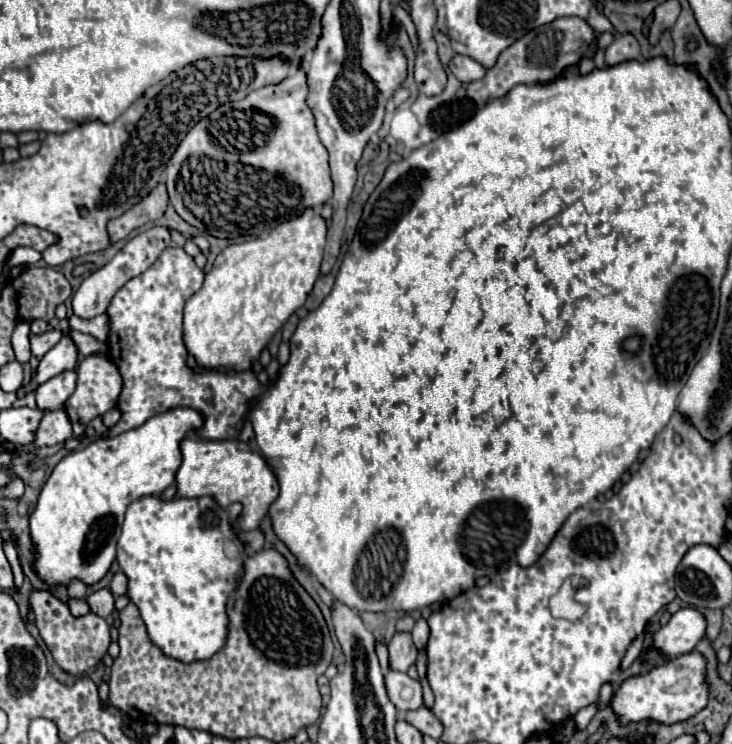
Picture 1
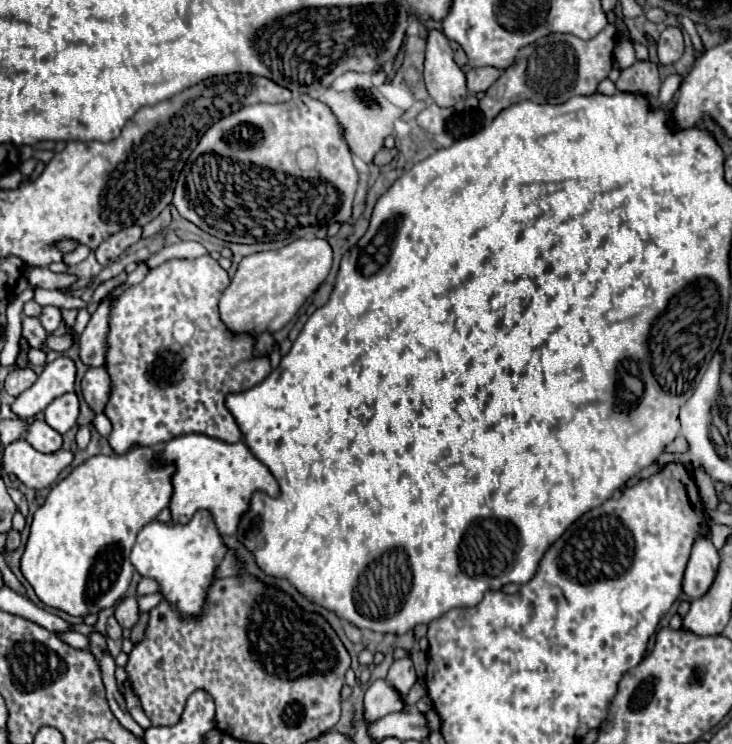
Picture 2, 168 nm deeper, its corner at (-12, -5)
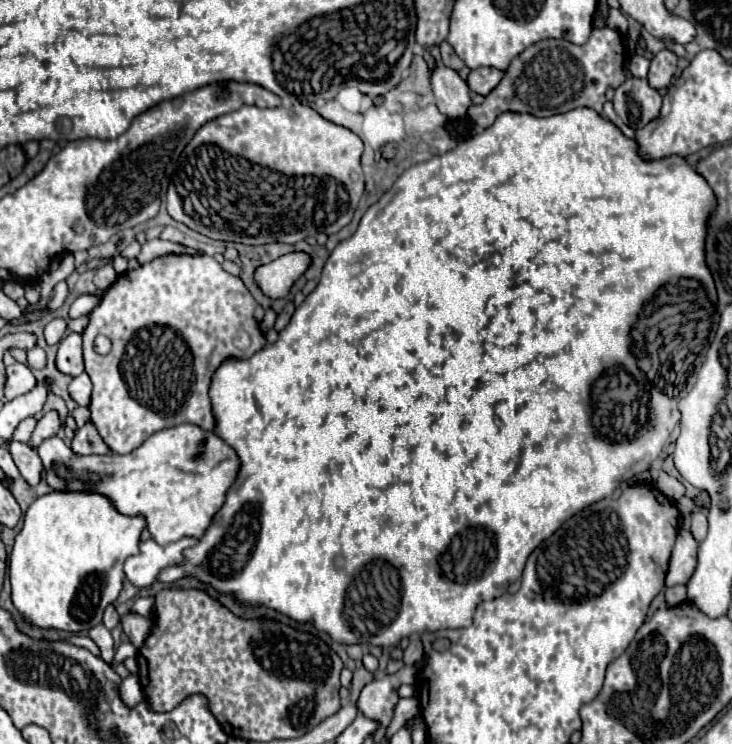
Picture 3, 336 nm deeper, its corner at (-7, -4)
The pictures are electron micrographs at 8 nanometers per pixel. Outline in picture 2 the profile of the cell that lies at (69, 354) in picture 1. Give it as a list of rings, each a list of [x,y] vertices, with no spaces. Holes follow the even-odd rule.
[[[60,356],[54,362],[46,364],[42,374],[38,376],[36,384],[22,392],[14,404],[12,410],[22,418],[34,418],[38,412],[42,412],[54,398],[72,392],[76,380],[76,364],[72,358]]]

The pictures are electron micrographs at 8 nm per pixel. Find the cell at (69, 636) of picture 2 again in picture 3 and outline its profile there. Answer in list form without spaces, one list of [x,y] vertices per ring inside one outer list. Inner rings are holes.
[[[129,675],[129,679],[125,679],[125,683],[121,685],[121,697],[129,707],[135,707],[143,699],[143,689],[139,685],[137,675]]]

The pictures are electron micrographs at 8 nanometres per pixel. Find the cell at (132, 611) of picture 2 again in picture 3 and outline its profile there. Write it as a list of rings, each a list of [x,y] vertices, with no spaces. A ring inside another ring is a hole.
[[[127,613],[121,619],[121,623],[123,623],[123,631],[129,637],[129,641],[139,649],[139,645],[143,645],[143,641],[147,639],[147,633],[151,633],[151,619]]]

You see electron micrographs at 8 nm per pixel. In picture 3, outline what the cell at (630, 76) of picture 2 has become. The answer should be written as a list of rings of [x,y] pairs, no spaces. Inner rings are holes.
[[[629,77],[621,87],[615,89],[613,107],[625,125],[643,129],[643,125],[659,117],[661,101],[663,97],[653,87],[649,87],[647,79]]]

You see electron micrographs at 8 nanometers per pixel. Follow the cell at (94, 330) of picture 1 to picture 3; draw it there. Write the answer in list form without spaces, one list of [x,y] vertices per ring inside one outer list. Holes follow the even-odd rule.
[[[89,293],[79,295],[79,297],[73,301],[71,309],[69,309],[69,317],[75,319],[75,317],[81,317],[81,315],[87,315],[87,313],[95,307],[95,303],[97,303],[97,297],[93,297],[93,295],[89,295]]]

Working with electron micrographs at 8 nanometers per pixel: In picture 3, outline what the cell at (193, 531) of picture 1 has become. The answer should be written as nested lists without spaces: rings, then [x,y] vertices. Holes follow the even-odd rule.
[[[183,537],[169,545],[157,545],[153,539],[143,541],[139,545],[139,555],[129,557],[123,565],[125,577],[139,589],[151,587],[157,581],[159,567],[163,569],[163,567],[181,563],[183,549],[193,547],[195,543],[197,543],[197,539],[191,539],[191,537]]]

